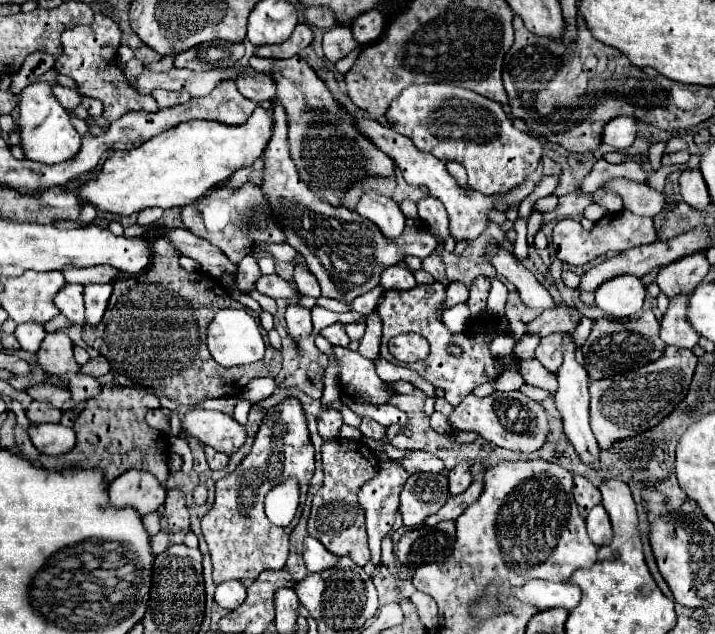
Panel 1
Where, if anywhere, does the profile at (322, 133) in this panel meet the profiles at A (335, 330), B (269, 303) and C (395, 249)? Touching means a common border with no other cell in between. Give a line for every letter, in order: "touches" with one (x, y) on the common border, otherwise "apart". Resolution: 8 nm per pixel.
A: apart
B: apart
C: touches (294, 163)

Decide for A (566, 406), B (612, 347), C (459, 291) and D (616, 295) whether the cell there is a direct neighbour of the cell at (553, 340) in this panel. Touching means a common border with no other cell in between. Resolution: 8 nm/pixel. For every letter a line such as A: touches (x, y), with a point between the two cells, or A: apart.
A: touches (560, 353)
B: apart
C: apart
D: apart

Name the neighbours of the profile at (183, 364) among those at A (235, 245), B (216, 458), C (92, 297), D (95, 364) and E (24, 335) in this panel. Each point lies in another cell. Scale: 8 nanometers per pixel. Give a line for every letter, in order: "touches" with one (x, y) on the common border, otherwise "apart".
A: apart
B: apart
C: touches (104, 311)
D: touches (106, 360)
E: apart

